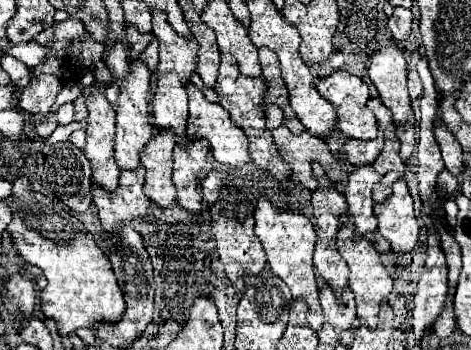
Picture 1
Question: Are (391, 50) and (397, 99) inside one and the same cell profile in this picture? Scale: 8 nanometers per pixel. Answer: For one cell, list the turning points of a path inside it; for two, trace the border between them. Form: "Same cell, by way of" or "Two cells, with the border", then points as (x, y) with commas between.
Same cell, by way of (384, 75)

